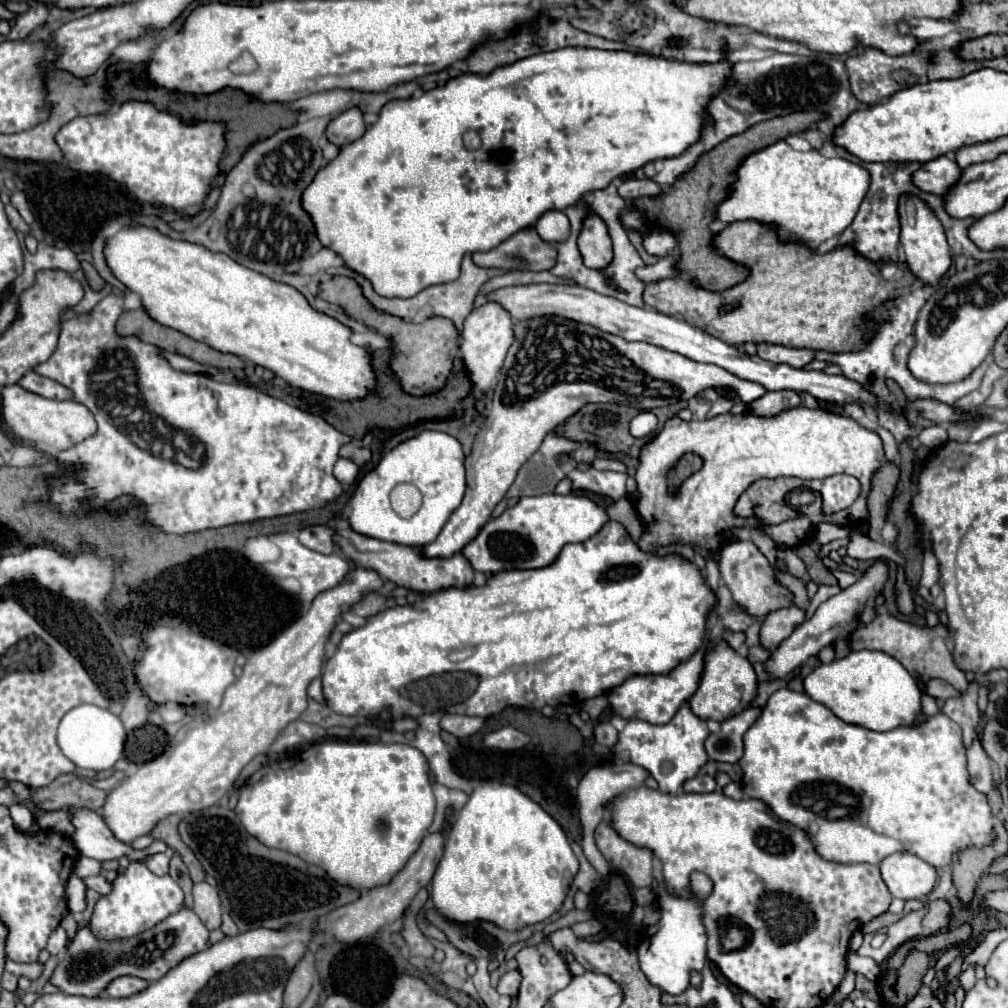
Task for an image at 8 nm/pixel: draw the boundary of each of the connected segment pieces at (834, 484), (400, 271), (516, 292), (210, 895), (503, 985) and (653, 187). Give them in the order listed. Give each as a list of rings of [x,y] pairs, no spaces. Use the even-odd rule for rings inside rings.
[[[831,475],[825,479],[815,479],[815,481],[805,481],[805,487],[811,491],[819,491],[823,497],[823,507],[825,513],[835,513],[841,509],[847,509],[861,493],[861,485],[855,477],[851,475]]]
[[[565,47],[565,49],[549,51],[549,53],[537,53],[537,55],[531,55],[531,57],[519,59],[519,61],[515,61],[515,63],[511,63],[511,65],[503,65],[503,67],[491,71],[489,75],[463,73],[463,75],[457,75],[457,77],[449,79],[443,87],[435,87],[435,89],[431,89],[431,91],[425,91],[421,97],[389,101],[389,103],[383,107],[383,111],[379,113],[379,121],[373,123],[373,125],[365,131],[365,135],[363,135],[361,139],[357,139],[357,141],[345,145],[345,147],[341,149],[341,153],[339,153],[329,165],[325,165],[325,167],[315,175],[313,183],[311,183],[311,185],[305,189],[305,193],[303,193],[303,209],[311,215],[311,219],[313,219],[313,223],[315,223],[315,229],[317,229],[317,235],[319,235],[319,241],[321,241],[327,249],[333,249],[335,253],[339,253],[339,255],[345,259],[345,263],[347,263],[353,271],[357,271],[357,273],[361,273],[363,277],[367,277],[367,279],[373,283],[373,289],[375,289],[379,295],[383,295],[383,297],[413,297],[415,293],[419,293],[419,291],[423,291],[423,289],[427,289],[427,287],[431,287],[431,285],[439,285],[439,283],[455,281],[455,279],[459,277],[459,265],[461,265],[461,259],[463,259],[465,253],[489,251],[489,249],[493,249],[495,245],[499,245],[501,241],[505,241],[507,237],[511,237],[513,233],[517,233],[519,229],[533,227],[533,225],[537,223],[537,219],[539,219],[545,211],[551,211],[551,209],[563,211],[563,209],[567,209],[569,205],[579,203],[579,201],[583,199],[585,193],[595,191],[595,189],[605,189],[613,179],[633,173],[633,171],[637,171],[639,167],[643,167],[643,165],[649,163],[649,161],[657,161],[657,159],[667,159],[667,157],[679,157],[679,155],[683,155],[693,143],[699,141],[703,125],[711,121],[711,119],[709,119],[709,113],[707,113],[707,105],[709,105],[709,101],[711,101],[715,95],[719,95],[723,89],[727,89],[727,87],[731,87],[731,85],[735,83],[731,73],[733,73],[733,63],[731,63],[727,57],[719,59],[717,63],[685,63],[685,61],[675,59],[675,57],[663,57],[663,55],[651,55],[651,53],[603,51],[603,49],[583,49],[583,47]],[[469,129],[477,131],[477,133],[481,135],[481,139],[483,139],[483,145],[481,145],[481,149],[477,149],[477,151],[467,151],[465,145],[463,145],[463,135],[465,135]]]
[[[519,285],[519,287],[507,287],[489,293],[491,301],[501,303],[513,319],[533,319],[533,317],[545,317],[545,315],[557,315],[563,319],[579,321],[585,325],[591,325],[599,331],[619,335],[627,341],[645,341],[657,347],[663,347],[667,351],[679,353],[691,361],[697,363],[711,363],[721,369],[727,369],[739,379],[745,381],[755,381],[763,385],[767,391],[781,391],[781,389],[793,389],[797,393],[811,393],[819,401],[829,401],[829,403],[847,403],[847,401],[865,401],[869,405],[877,403],[871,393],[867,393],[859,383],[847,379],[847,377],[837,377],[837,375],[827,375],[823,371],[805,371],[805,369],[793,369],[789,365],[775,365],[771,361],[763,361],[759,355],[749,355],[713,335],[709,335],[703,329],[697,329],[681,319],[663,315],[655,309],[649,307],[633,307],[627,305],[615,297],[601,295],[597,291],[579,287],[579,285]]]
[[[205,881],[197,883],[193,887],[193,901],[195,901],[193,911],[203,921],[203,925],[209,931],[219,929],[221,927],[221,903],[219,903],[217,889]]]
[[[518,970],[508,971],[501,977],[497,986],[497,990],[509,992],[511,989],[513,989],[513,998],[514,998],[518,994],[521,981],[522,977]]]
[[[629,177],[629,179],[623,179],[619,185],[619,195],[625,201],[635,201],[639,197],[655,197],[659,193],[661,193],[661,187],[651,179]]]

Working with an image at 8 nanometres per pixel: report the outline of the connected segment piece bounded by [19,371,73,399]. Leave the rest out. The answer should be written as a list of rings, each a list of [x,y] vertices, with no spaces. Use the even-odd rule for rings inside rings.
[[[29,371],[23,375],[23,379],[19,381],[21,387],[25,387],[27,391],[33,391],[41,397],[47,397],[47,399],[73,399],[73,393],[71,389],[59,385],[57,381],[53,379],[47,379],[35,371]]]

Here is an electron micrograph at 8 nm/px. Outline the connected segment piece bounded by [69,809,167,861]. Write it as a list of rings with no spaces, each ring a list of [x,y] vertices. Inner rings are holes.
[[[71,809],[71,823],[75,827],[75,833],[69,835],[79,855],[107,861],[107,859],[119,859],[121,855],[129,855],[131,861],[143,861],[147,855],[165,851],[165,841],[155,841],[151,847],[143,851],[133,851],[127,843],[121,843],[113,837],[113,833],[103,823],[101,815],[95,809]]]

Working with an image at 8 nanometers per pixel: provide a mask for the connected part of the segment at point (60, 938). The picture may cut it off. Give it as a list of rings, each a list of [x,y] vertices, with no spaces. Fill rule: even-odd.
[[[59,927],[59,929],[55,929],[55,933],[49,937],[47,951],[49,951],[51,955],[55,955],[55,953],[61,953],[61,951],[65,949],[65,943],[67,943],[67,935],[65,935],[63,927]]]

